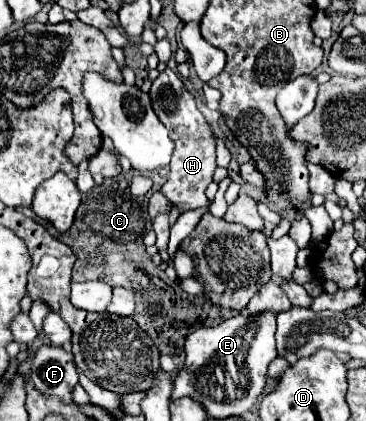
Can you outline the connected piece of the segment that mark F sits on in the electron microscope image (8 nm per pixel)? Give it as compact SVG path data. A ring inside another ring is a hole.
M43 345L33 357L31 371L31 381L39 393L55 395L63 403L73 401L73 387L79 381L73 353L67 353L61 347Z

